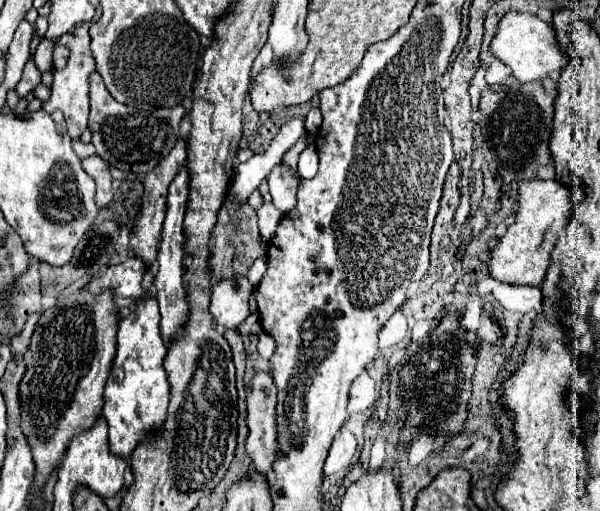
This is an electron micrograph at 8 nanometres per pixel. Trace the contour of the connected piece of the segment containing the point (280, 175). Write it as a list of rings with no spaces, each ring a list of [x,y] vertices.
[[[277,164],[269,174],[269,192],[273,196],[273,204],[283,212],[291,212],[297,204],[297,180],[285,164]]]

